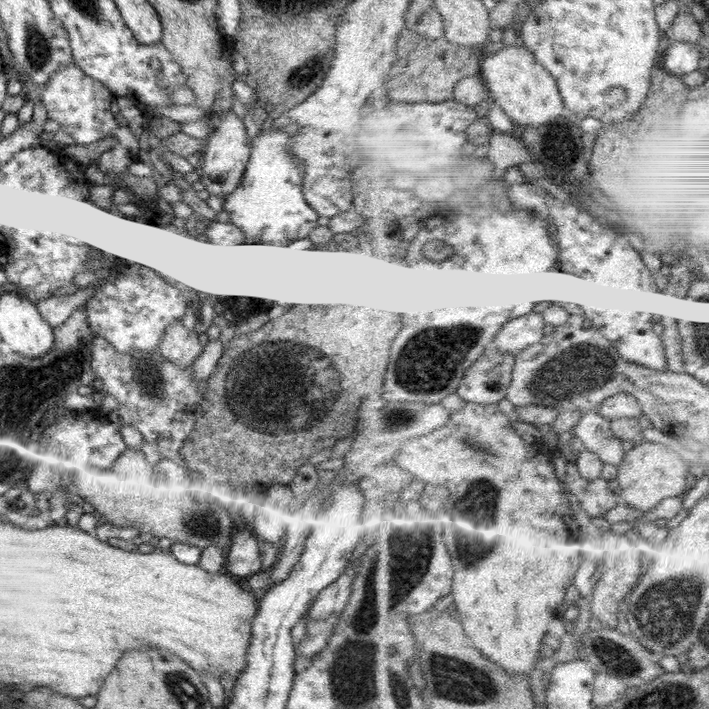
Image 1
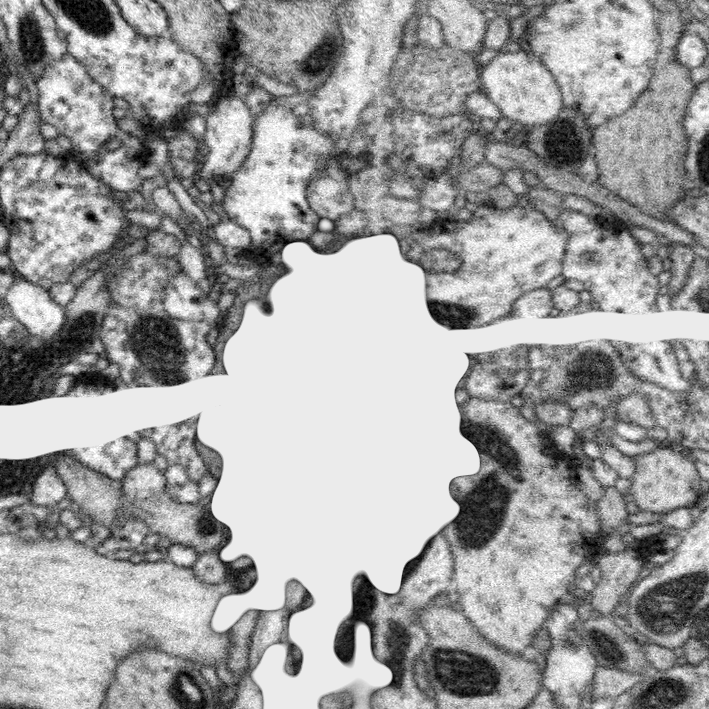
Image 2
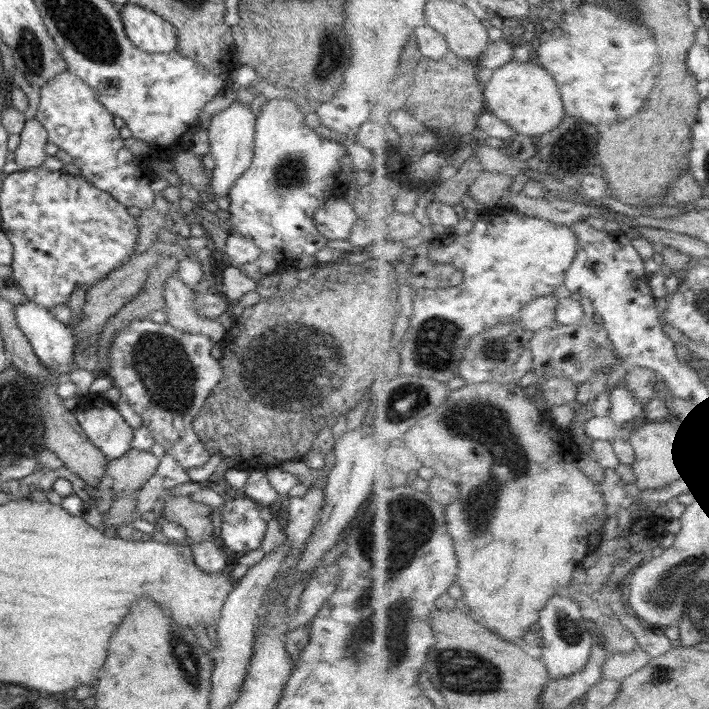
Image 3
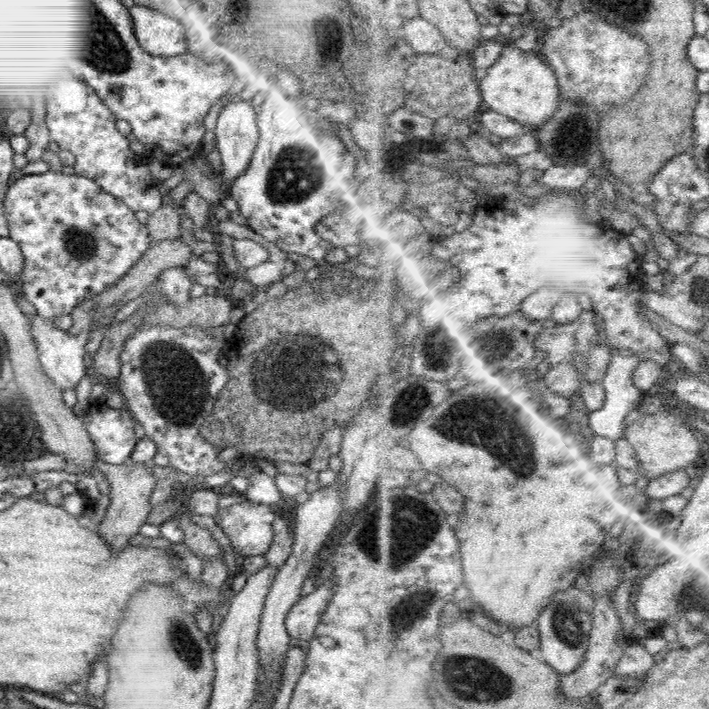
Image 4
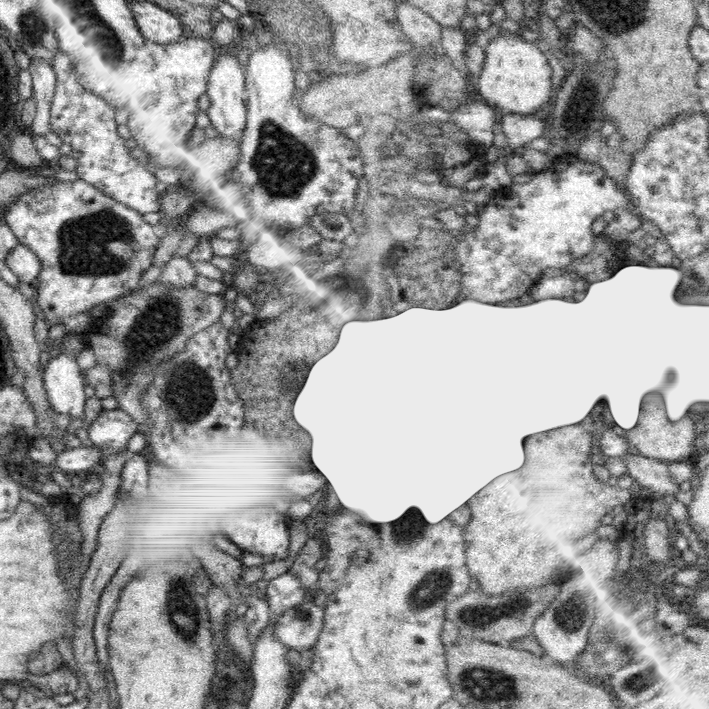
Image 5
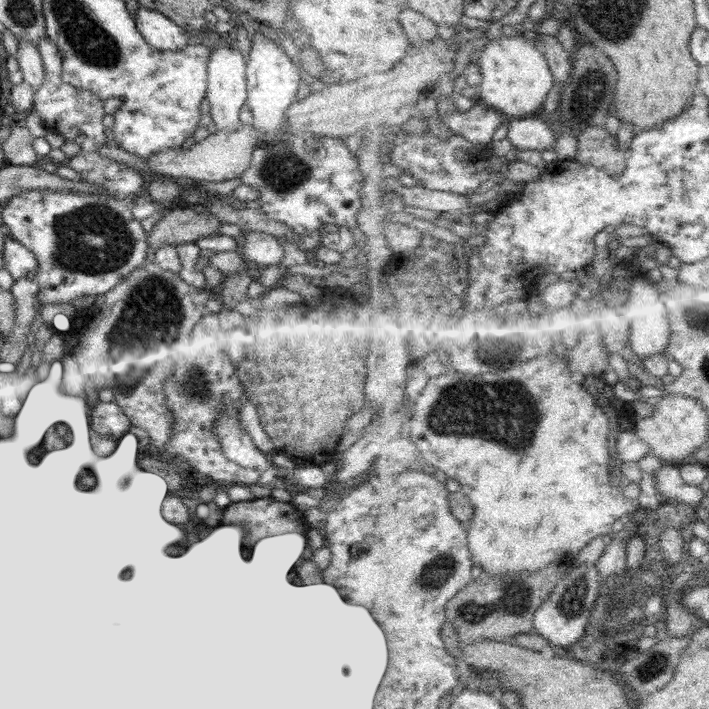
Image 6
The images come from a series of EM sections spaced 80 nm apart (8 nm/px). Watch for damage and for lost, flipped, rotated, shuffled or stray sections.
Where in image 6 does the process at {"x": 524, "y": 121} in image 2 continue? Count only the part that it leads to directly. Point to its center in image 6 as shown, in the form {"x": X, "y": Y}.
{"x": 517, "y": 76}

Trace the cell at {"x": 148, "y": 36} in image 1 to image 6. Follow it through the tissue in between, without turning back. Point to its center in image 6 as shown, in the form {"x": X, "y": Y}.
{"x": 159, "y": 33}

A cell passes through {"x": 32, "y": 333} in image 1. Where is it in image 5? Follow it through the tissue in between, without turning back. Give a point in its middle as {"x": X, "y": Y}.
{"x": 65, "y": 385}

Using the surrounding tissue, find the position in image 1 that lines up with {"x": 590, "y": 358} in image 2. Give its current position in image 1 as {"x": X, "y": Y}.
{"x": 580, "y": 354}

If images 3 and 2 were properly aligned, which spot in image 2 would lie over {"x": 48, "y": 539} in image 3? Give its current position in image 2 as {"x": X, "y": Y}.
{"x": 52, "y": 565}

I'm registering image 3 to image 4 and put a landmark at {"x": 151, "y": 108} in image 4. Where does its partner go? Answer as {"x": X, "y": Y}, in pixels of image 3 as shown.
{"x": 147, "y": 104}

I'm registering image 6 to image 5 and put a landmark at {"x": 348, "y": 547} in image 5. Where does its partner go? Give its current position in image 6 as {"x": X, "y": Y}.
{"x": 348, "y": 540}

